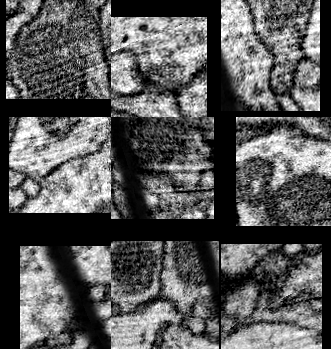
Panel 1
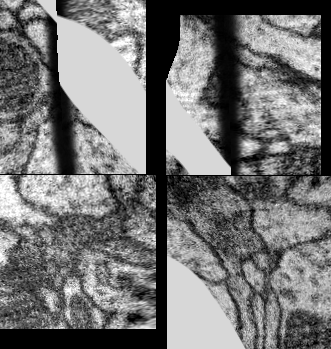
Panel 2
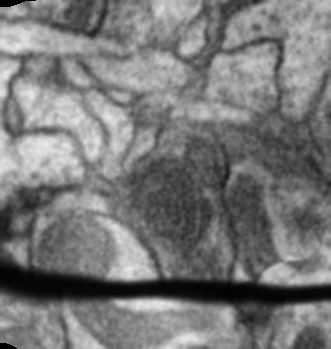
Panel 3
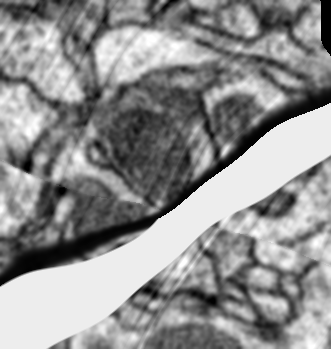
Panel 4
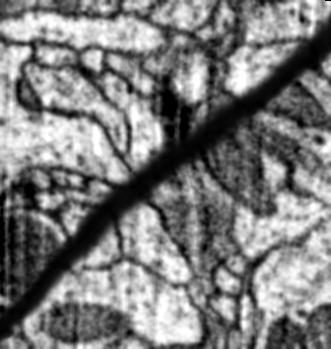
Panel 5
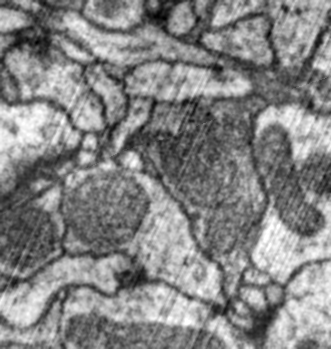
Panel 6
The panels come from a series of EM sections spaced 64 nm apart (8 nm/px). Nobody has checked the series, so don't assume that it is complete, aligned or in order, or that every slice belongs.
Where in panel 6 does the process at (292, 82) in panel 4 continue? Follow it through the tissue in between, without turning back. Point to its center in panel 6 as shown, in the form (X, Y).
(167, 82)

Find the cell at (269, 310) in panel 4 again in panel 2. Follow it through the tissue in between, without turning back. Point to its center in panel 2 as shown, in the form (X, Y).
(255, 279)

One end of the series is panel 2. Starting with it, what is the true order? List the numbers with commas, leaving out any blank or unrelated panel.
2, 5, 3, 6, 1, 4

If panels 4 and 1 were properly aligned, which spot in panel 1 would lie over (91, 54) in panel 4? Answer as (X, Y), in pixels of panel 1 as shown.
(206, 214)

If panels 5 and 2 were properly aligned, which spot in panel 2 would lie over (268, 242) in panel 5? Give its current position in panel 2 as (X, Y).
(283, 245)

